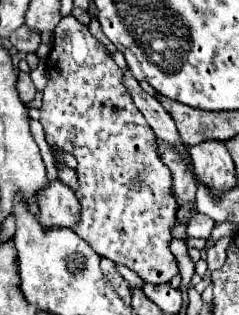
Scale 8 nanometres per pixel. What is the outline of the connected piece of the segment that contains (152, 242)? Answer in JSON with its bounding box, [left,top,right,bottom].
[40,17,178,283]

